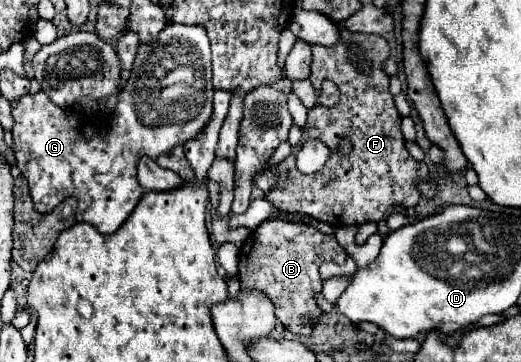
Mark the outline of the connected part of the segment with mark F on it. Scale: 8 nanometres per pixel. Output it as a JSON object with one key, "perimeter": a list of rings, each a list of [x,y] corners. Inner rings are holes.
{"perimeter":[[[342,30],[342,40],[336,46],[312,46],[312,74],[310,74],[310,82],[314,84],[314,88],[320,88],[320,82],[324,78],[330,78],[332,82],[336,82],[336,86],[342,90],[342,100],[332,106],[314,106],[308,110],[308,122],[302,130],[302,138],[318,138],[322,140],[326,146],[330,146],[332,156],[328,158],[328,162],[322,166],[322,170],[314,172],[314,174],[302,174],[294,160],[296,160],[296,152],[302,146],[302,142],[294,148],[294,152],[282,162],[284,168],[278,168],[278,164],[266,164],[266,168],[262,172],[258,172],[254,176],[254,186],[258,186],[264,194],[264,198],[268,202],[272,202],[278,210],[282,212],[290,212],[290,214],[304,214],[304,216],[312,216],[316,220],[328,222],[328,224],[364,224],[370,220],[380,222],[388,210],[388,206],[392,204],[404,204],[406,208],[412,208],[418,204],[420,200],[420,190],[416,188],[414,180],[426,180],[428,178],[428,168],[424,162],[416,162],[404,148],[404,136],[400,132],[400,114],[394,106],[394,98],[388,90],[388,82],[390,78],[386,76],[386,72],[382,72],[382,62],[388,56],[388,42],[382,36],[376,34],[354,34],[354,32],[346,32]],[[350,46],[358,46],[358,52],[370,60],[370,72],[362,72],[352,60],[350,60]],[[340,136],[348,136],[354,144],[354,150],[350,156],[340,156],[336,152],[338,148],[338,138]]]}

